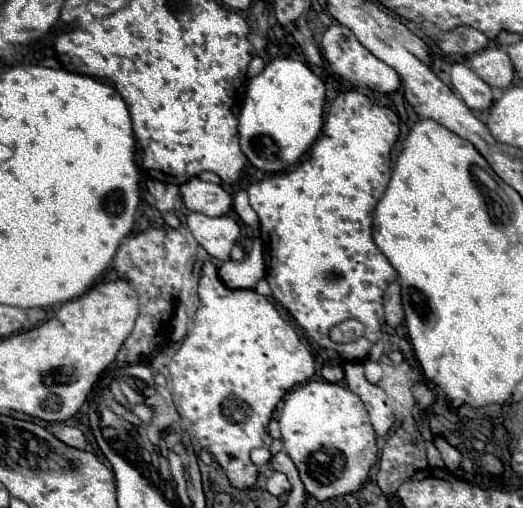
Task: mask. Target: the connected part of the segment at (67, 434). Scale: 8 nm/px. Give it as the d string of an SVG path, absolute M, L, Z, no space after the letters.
M53 422L53 424L49 426L49 432L51 432L57 440L61 440L63 444L67 444L67 446L73 446L73 448L79 448L79 450L83 450L83 448L87 446L83 432L81 432L79 428L75 428L75 426L65 424L65 422Z

